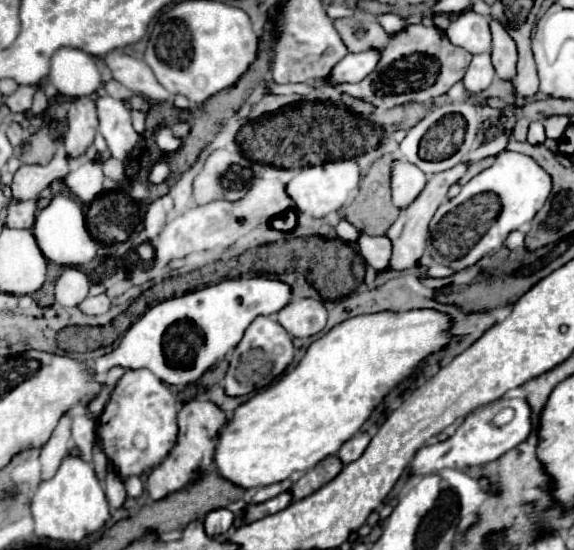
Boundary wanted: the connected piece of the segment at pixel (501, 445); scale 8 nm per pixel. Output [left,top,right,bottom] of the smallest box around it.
[412,398,532,476]

